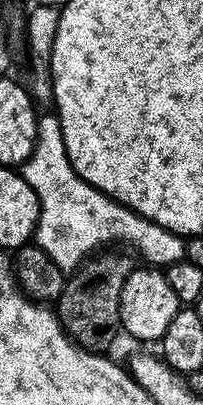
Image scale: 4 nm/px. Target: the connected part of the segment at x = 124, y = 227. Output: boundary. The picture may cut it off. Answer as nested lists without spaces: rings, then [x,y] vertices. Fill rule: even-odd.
[[[41,114],[37,118],[35,149],[24,162],[20,173],[38,195],[40,218],[34,234],[35,244],[63,271],[77,269],[85,257],[113,243],[133,245],[128,247],[137,254],[140,252],[152,267],[167,267],[185,260],[185,238],[179,233],[171,233],[166,227],[120,205],[113,197],[86,183],[74,171],[66,155],[61,121],[56,114]]]

